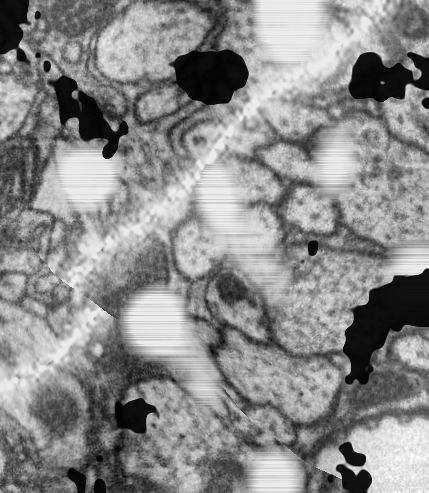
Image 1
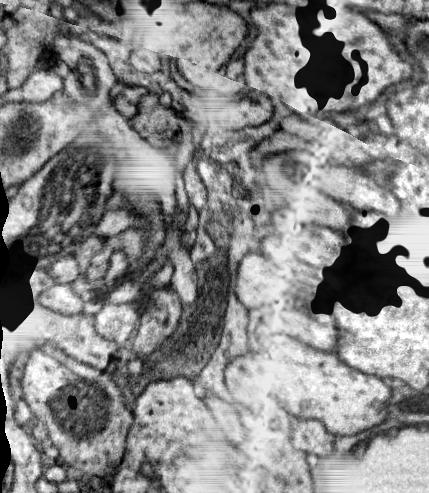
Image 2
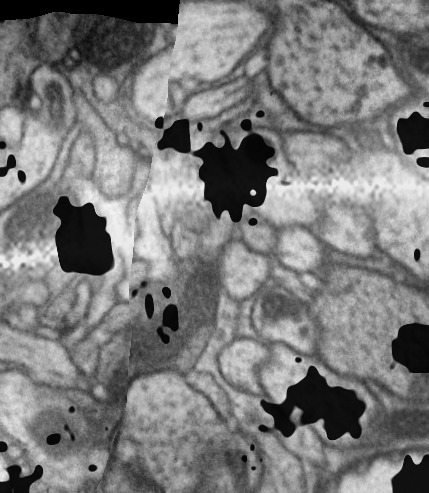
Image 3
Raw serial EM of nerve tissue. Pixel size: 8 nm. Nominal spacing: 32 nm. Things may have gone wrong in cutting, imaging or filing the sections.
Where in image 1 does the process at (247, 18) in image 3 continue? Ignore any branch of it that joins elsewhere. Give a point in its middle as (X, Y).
(148, 41)

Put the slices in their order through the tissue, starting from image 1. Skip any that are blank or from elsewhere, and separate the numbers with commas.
1, 3, 2

